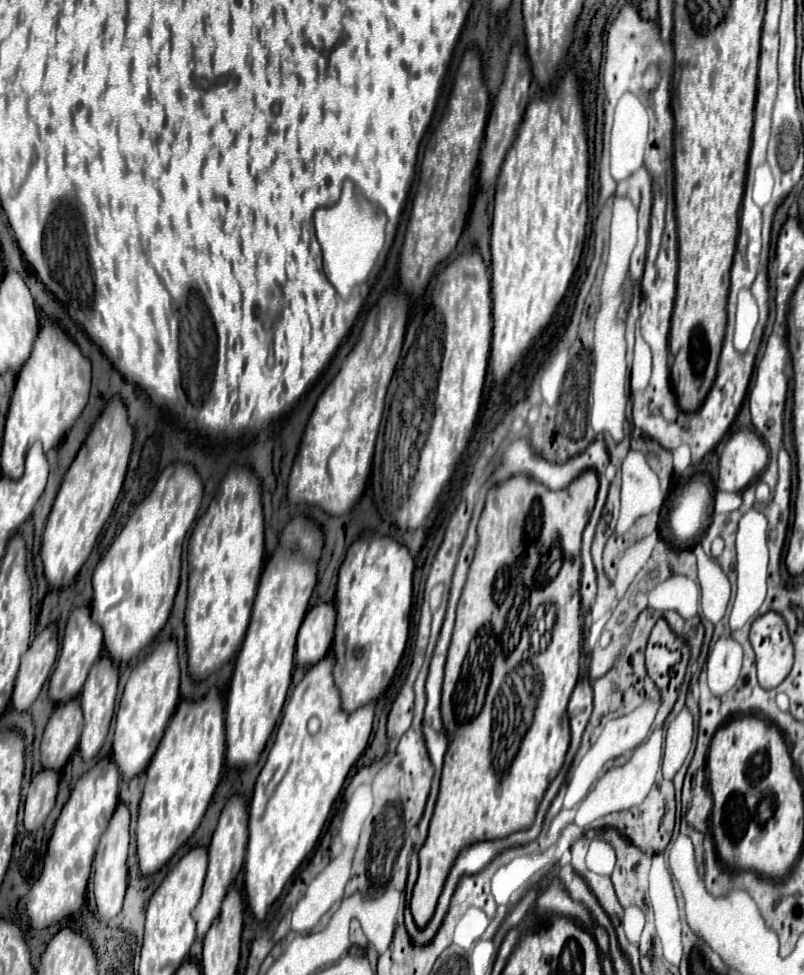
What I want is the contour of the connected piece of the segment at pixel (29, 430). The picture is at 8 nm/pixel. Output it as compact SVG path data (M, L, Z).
M43 323L41 333L37 337L37 345L33 347L33 357L25 363L25 369L17 375L13 401L9 405L9 417L5 423L5 437L3 437L3 449L1 449L1 473L9 479L19 479L23 475L25 467L25 455L29 447L35 441L41 441L45 451L55 449L67 435L67 431L73 427L77 417L87 405L91 389L91 361L81 353L81 349L65 335L65 331L57 325Z

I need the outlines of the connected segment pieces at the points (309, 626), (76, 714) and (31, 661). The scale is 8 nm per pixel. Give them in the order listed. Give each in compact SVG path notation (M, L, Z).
M319 603L315 605L297 637L297 665L301 667L313 667L319 663L329 651L333 643L333 631L335 631L335 607L331 603Z
M77 699L59 705L55 709L41 739L43 769L61 771L65 767L69 757L77 749L81 729L83 729L83 713Z
M49 625L41 635L35 637L35 641L29 647L29 653L25 653L21 661L21 669L19 669L15 689L13 689L13 699L11 699L17 713L29 711L29 707L39 697L51 673L51 667L57 659L57 649L59 649L57 627Z

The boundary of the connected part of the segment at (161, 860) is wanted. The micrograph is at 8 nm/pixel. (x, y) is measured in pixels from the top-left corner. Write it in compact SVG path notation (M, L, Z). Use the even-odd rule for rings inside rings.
M211 689L205 699L201 701L181 701L161 745L145 771L145 789L139 805L139 819L137 819L137 861L143 875L157 873L175 853L179 847L187 843L187 839L197 831L201 819L209 807L213 791L221 779L221 769L225 761L225 709L219 693Z

